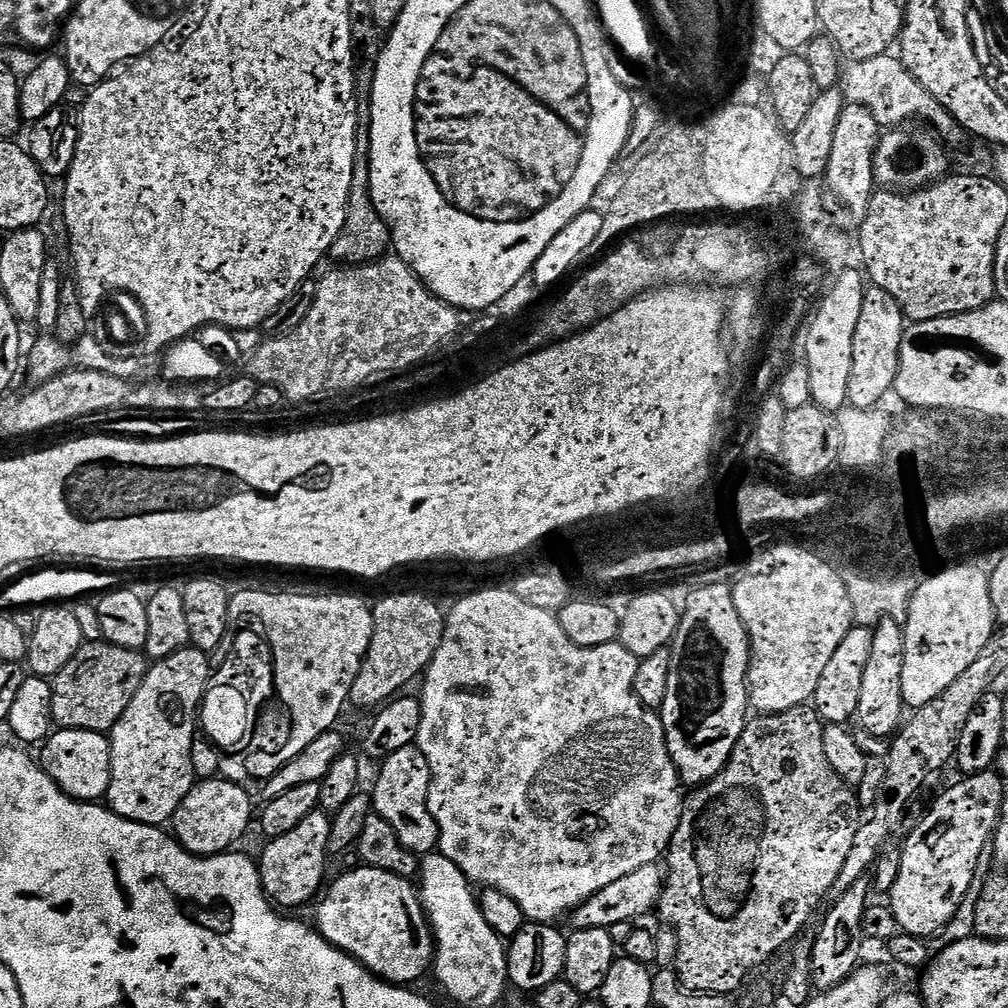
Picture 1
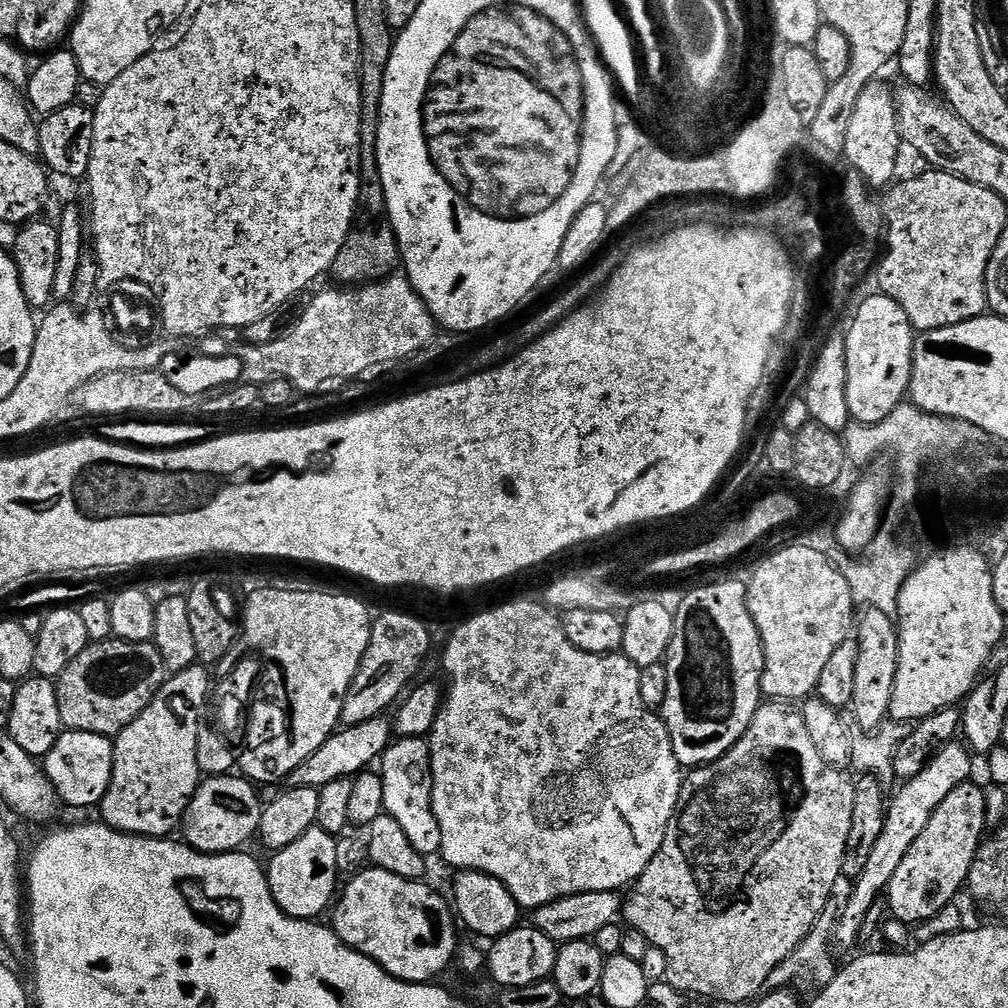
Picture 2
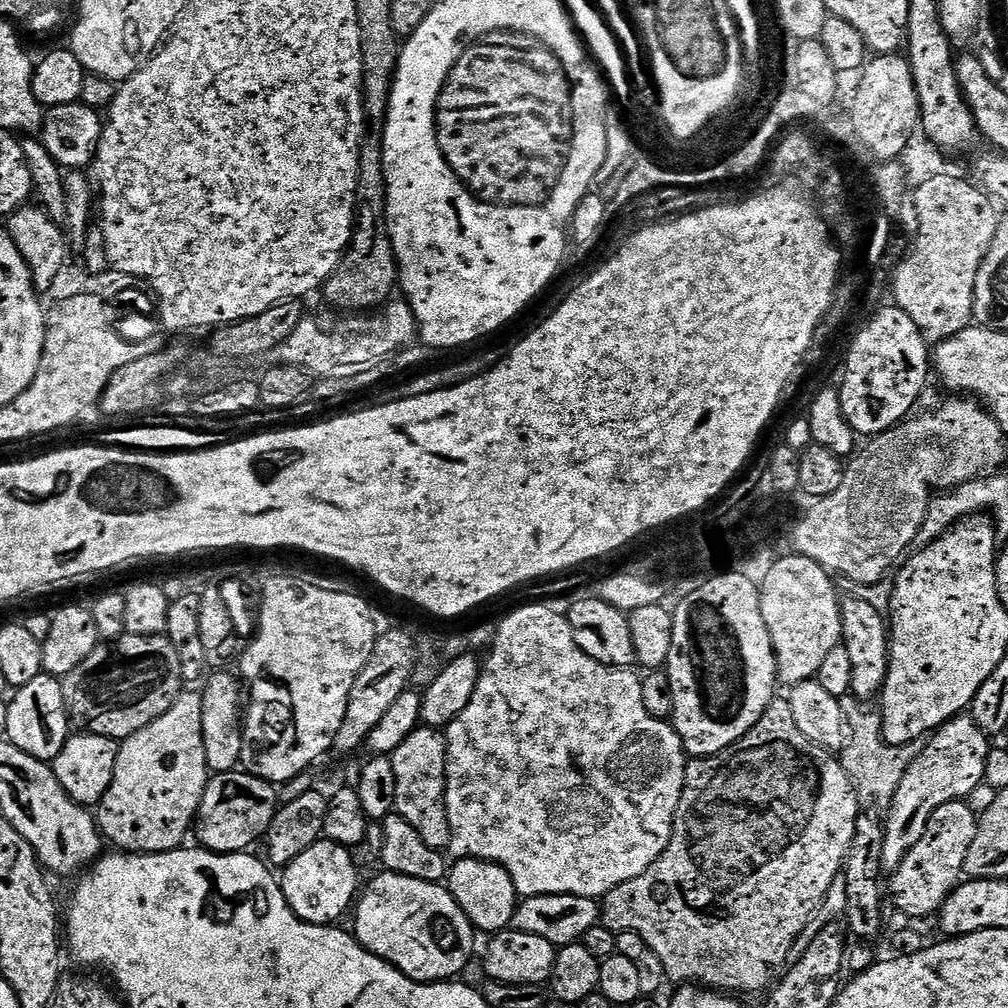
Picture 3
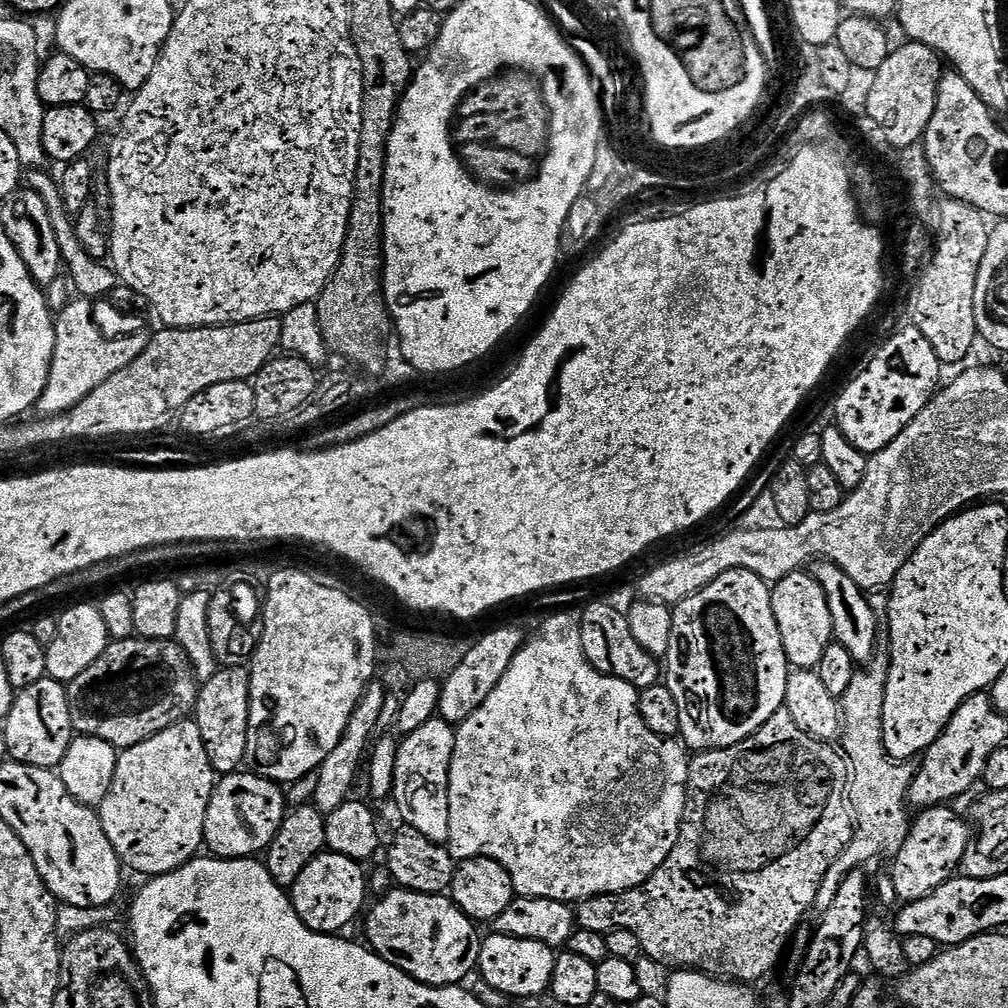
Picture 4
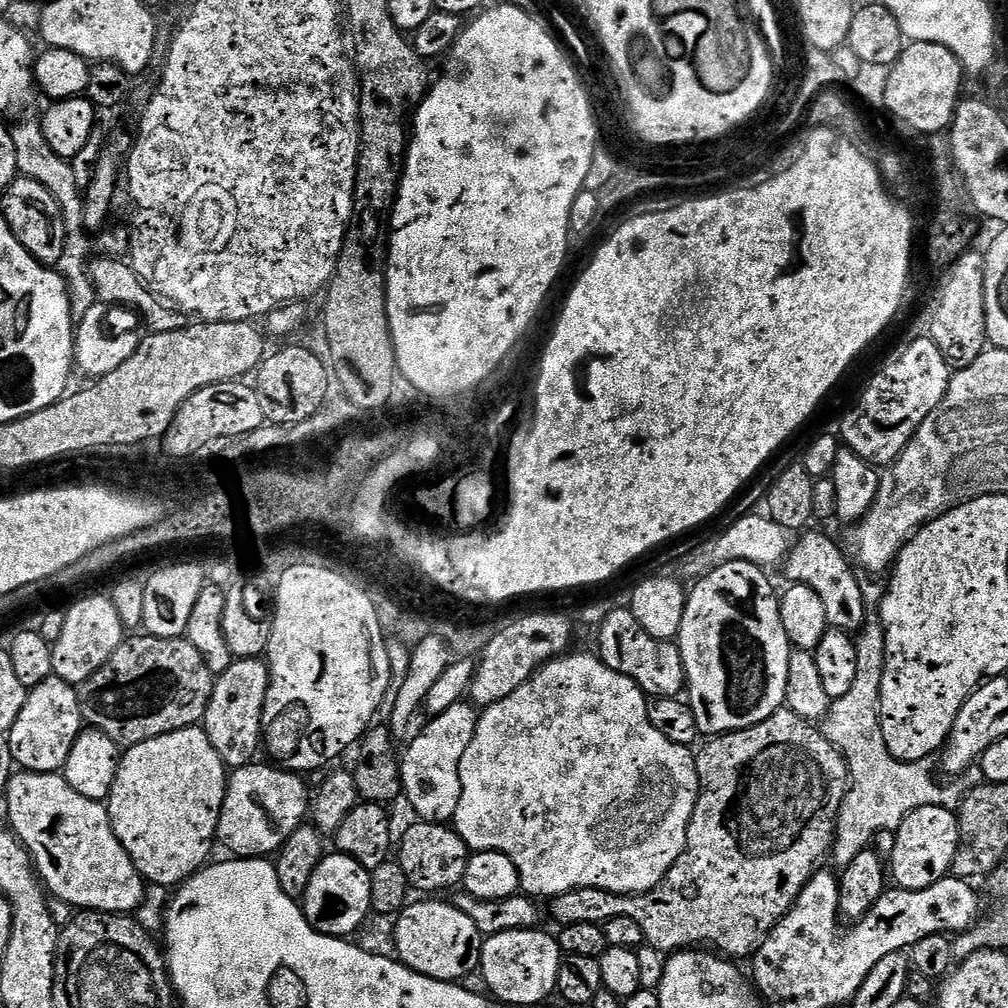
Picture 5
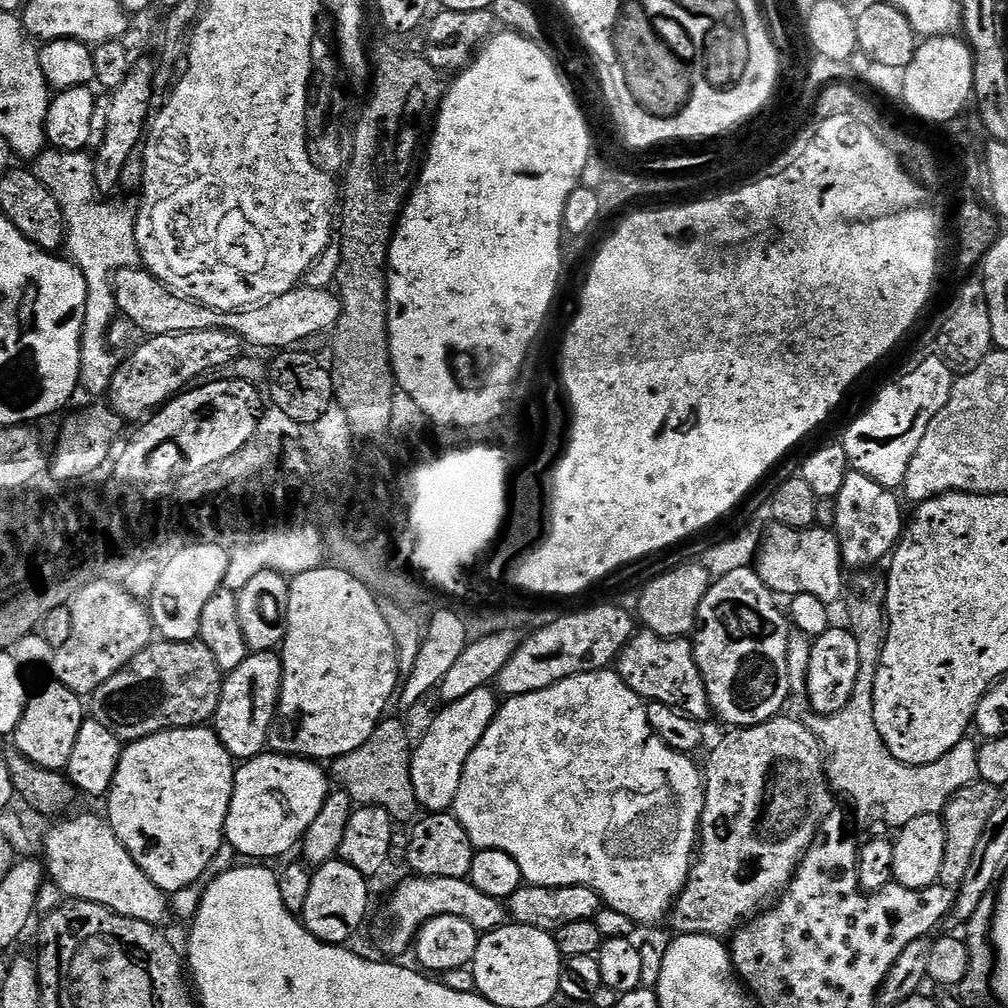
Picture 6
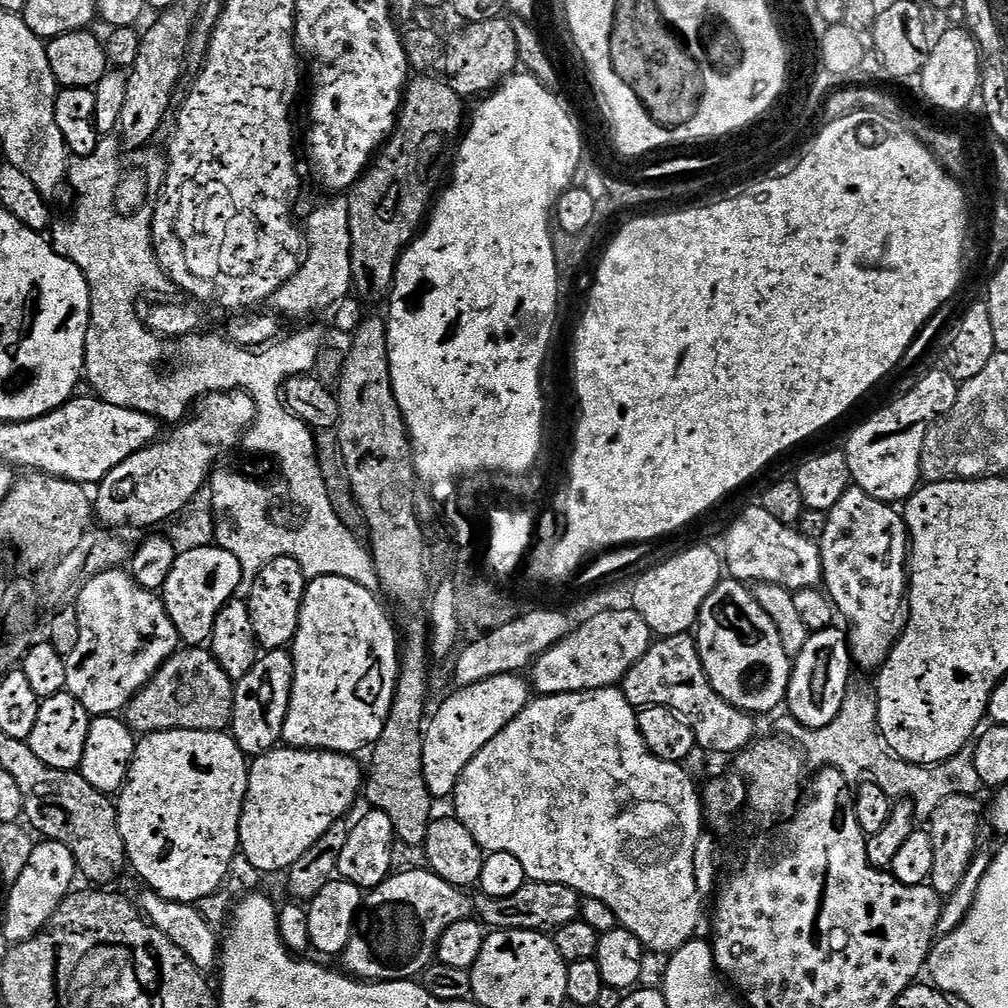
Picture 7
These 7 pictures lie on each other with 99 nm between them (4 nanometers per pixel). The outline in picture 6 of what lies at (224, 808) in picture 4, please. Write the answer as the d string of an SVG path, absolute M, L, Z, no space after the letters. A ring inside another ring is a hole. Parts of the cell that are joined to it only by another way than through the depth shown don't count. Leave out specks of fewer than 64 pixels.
M271 750L265 751L263 754L254 757L252 760L245 760L237 767L236 777L234 778L234 790L230 798L230 810L226 814L226 826L224 827L224 838L227 847L233 848L236 852L241 852L244 856L249 856L252 862L272 862L275 856L284 856L292 847L299 845L303 841L306 830L310 830L310 822L314 822L314 818L318 818L318 814L322 811L322 806L326 802L326 798L330 795L330 776L327 771L324 772L319 763L306 760L298 756L281 756Z

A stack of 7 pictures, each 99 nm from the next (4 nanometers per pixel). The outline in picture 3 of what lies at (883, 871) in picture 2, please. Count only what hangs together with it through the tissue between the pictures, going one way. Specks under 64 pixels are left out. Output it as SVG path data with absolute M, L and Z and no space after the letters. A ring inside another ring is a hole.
M961 714L946 721L927 740L928 745L908 761L906 774L902 774L902 782L898 782L898 790L890 805L892 813L883 821L885 841L882 842L881 866L888 874L896 872L906 854L918 846L918 838L926 834L926 826L938 806L946 806L946 802L955 800L967 801L968 795L984 783L990 737L971 715Z

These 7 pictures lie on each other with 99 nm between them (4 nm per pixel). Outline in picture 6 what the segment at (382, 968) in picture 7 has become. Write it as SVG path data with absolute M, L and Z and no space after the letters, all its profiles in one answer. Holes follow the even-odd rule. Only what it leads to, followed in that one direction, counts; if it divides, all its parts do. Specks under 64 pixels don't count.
M413 875L412 880L404 880L392 892L392 897L380 908L376 916L376 925L372 928L372 936L376 944L388 958L404 958L413 951L416 935L428 922L439 916L457 916L468 920L476 928L477 933L493 932L506 922L506 908L501 901L490 898L490 894L482 894L465 878L430 878Z

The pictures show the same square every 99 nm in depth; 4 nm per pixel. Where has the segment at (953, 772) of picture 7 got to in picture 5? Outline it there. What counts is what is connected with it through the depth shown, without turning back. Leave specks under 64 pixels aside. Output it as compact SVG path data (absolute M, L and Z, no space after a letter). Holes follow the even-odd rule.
M875 575L860 576L862 606L865 607L866 616L860 631L854 636L858 650L854 682L847 694L833 700L822 721L825 738L840 751L840 757L848 767L848 793L836 819L836 839L832 842L830 853L830 860L840 870L854 862L854 858L858 858L858 854L873 843L871 840L879 832L895 833L896 828L902 826L904 819L914 810L922 806L959 809L970 790L985 783L979 766L966 769L961 776L955 777L954 782L939 784L932 773L931 759L896 760L890 754L880 725L882 674L886 666L886 634L880 617L880 604L884 601L885 587L885 581Z

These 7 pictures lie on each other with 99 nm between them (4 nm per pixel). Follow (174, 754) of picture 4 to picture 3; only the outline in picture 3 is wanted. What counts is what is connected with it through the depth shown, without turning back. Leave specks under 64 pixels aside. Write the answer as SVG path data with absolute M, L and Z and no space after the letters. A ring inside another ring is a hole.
M181 691L180 697L150 726L138 730L119 745L120 753L114 766L110 790L100 800L94 816L103 839L121 852L169 852L181 847L194 828L210 773L206 748L202 742L202 698L200 692Z

